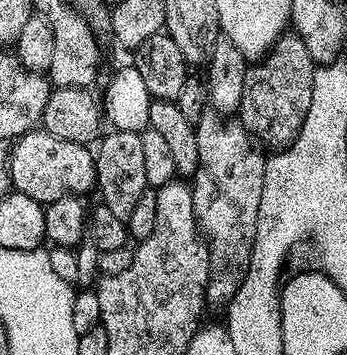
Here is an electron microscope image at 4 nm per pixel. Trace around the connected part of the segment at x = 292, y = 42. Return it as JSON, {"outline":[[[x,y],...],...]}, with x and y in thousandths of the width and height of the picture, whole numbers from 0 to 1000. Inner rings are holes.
{"outline":[[[850,90],[813,96],[761,163],[709,194],[689,341],[755,414],[778,411],[772,420],[795,428],[844,408],[873,361],[885,304],[896,304],[905,194],[885,124]]]}

